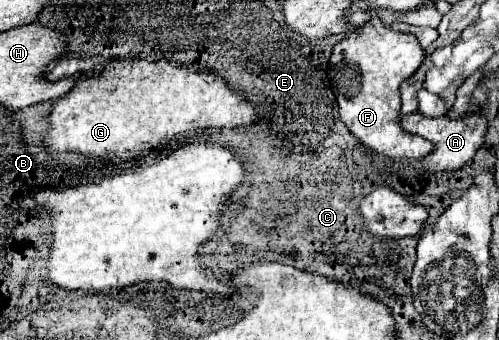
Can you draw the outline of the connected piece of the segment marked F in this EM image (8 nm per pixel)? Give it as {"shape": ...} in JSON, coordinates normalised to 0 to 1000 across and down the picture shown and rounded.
{"shape":[[[741,53],[717,94],[677,124],[657,188],[657,235],[681,312],[681,353],[741,441],[786,471],[830,471],[866,447],[858,412],[814,394],[802,376],[802,276],[798,253],[838,206],[850,176],[834,106],[790,94],[758,53]]]}

